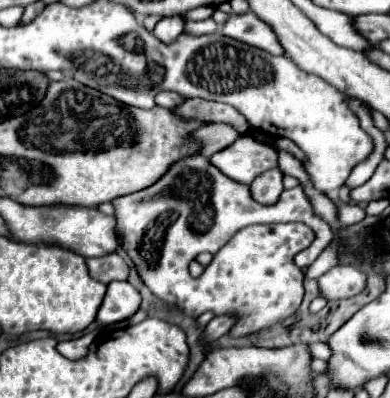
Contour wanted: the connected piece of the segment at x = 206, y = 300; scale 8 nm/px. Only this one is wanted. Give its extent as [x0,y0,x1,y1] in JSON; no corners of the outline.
[112,135,332,337]

